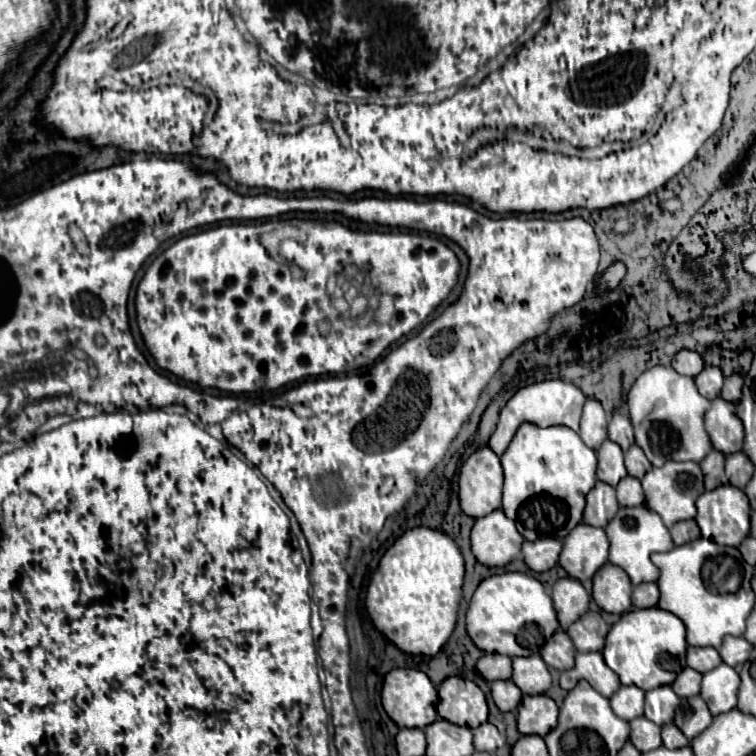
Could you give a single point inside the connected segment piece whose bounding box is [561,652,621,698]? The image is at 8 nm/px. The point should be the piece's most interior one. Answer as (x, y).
(590, 666)

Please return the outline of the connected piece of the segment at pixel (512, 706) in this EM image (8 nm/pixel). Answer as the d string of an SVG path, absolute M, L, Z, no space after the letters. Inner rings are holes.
M497 680L491 684L491 694L493 694L493 700L497 704L499 710L503 712L513 712L519 708L521 704L521 690L511 682L511 680Z

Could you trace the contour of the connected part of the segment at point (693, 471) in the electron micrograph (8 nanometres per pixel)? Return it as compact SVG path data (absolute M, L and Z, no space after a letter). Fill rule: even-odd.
M665 462L661 468L653 468L641 480L645 490L645 506L663 518L663 524L671 528L679 520L691 520L697 514L695 500L705 492L703 472L695 462Z

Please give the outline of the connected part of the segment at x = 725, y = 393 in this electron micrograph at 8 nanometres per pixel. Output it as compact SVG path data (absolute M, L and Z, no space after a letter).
M733 374L733 376L725 378L723 390L721 390L721 398L729 400L729 402L739 402L739 398L741 398L741 386L743 386L743 378L739 374Z

